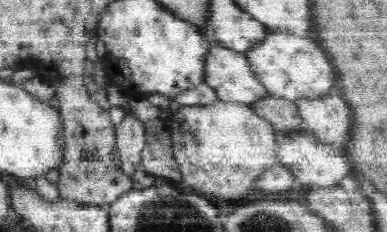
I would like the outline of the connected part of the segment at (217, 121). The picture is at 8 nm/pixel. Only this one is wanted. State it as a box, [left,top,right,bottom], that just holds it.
[173,101,279,199]

